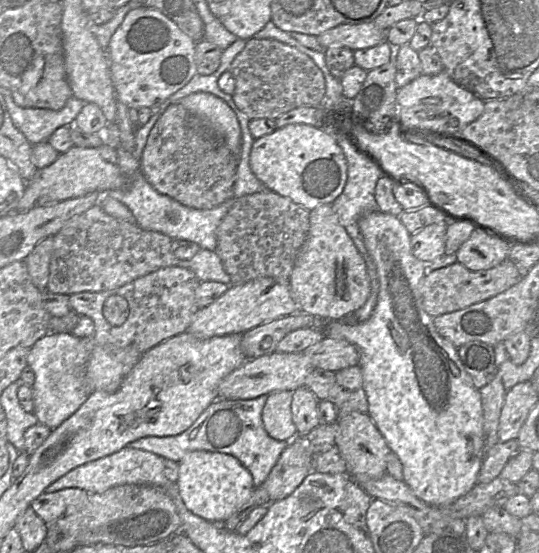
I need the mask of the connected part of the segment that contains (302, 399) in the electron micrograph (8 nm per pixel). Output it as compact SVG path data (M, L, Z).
M306 387L293 392L291 410L298 434L306 434L321 424L319 400Z

